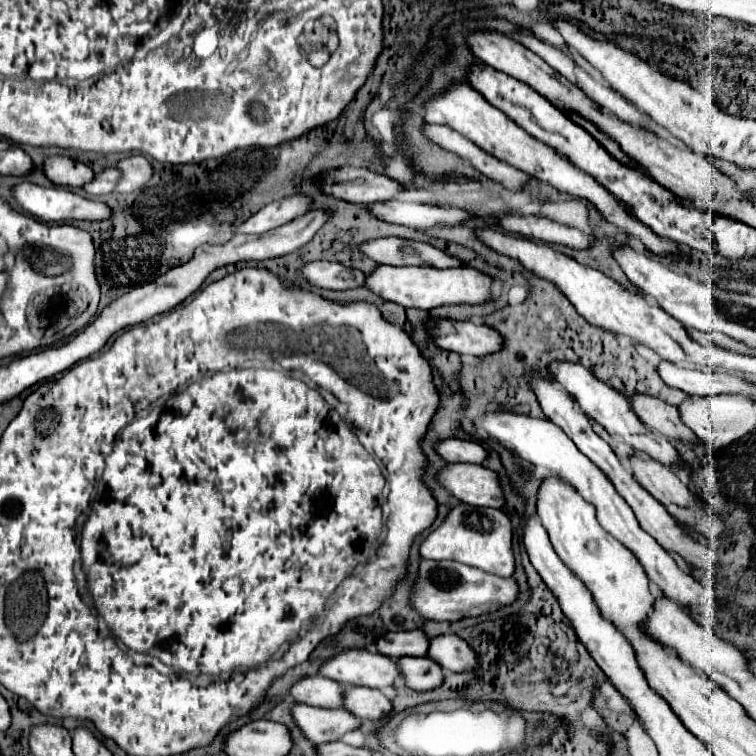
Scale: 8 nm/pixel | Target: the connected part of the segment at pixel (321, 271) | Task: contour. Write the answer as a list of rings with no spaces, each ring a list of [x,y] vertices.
[[[309,262],[305,264],[299,274],[317,288],[325,290],[347,290],[357,288],[363,282],[363,272],[355,272],[343,264],[335,262]]]

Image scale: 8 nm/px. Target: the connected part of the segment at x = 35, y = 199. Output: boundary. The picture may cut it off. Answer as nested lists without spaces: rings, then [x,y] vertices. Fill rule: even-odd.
[[[21,182],[13,188],[17,204],[31,216],[43,222],[63,220],[103,220],[109,218],[109,208],[103,202],[87,200],[67,188],[43,188],[31,182]]]

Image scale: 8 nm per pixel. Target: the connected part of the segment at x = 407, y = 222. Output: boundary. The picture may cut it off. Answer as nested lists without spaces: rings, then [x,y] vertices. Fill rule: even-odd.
[[[387,200],[387,202],[373,202],[367,206],[369,212],[387,222],[387,224],[399,224],[407,228],[429,228],[437,224],[455,224],[467,220],[467,212],[455,210],[455,208],[437,208],[429,204],[413,204],[413,202],[399,202],[399,200]]]

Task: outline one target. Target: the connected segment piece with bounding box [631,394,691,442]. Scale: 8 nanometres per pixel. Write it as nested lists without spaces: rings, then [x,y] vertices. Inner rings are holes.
[[[635,394],[631,398],[631,408],[645,426],[663,434],[665,438],[691,442],[691,430],[687,430],[687,426],[683,426],[679,420],[675,406],[647,394]]]

